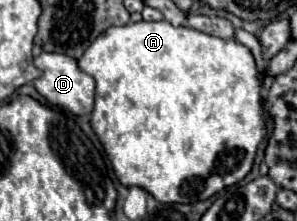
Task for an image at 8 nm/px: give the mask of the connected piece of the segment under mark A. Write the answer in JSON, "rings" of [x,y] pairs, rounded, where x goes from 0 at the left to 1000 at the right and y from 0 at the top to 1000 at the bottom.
{"rings":[[[475,90],[475,100],[434,100],[428,118],[374,118],[367,136],[333,154],[327,181],[259,271],[259,290],[286,335],[313,344],[327,371],[320,489],[306,516],[306,579],[327,606],[333,643],[347,652],[347,679],[354,679],[360,715],[374,724],[387,796],[401,805],[401,824],[414,842],[428,842],[428,851],[468,842],[468,851],[495,860],[529,914],[549,914],[549,923],[582,923],[582,914],[650,923],[650,914],[710,896],[717,878],[744,869],[751,851],[764,851],[778,833],[798,833],[845,769],[865,661],[892,615],[892,543],[886,543],[886,489],[879,489],[879,362],[865,353],[859,262],[838,235],[838,217],[825,217],[818,199],[805,199],[791,181],[744,181],[744,172],[684,154],[670,136],[630,127],[630,118],[576,118],[562,90],[542,90],[542,100],[481,100]]]}

